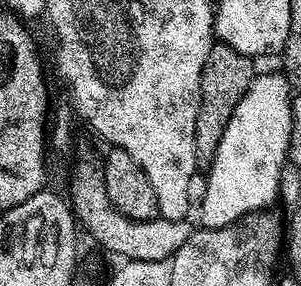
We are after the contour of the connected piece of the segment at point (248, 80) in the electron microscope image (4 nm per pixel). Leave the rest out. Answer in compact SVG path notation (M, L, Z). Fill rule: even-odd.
M214 42L207 65L203 65L199 113L195 117L195 153L198 160L212 160L213 154L219 149L219 141L223 141L223 129L227 129L227 121L231 121L235 105L239 105L243 93L247 93L254 81L253 63L250 56L231 49L223 42Z

